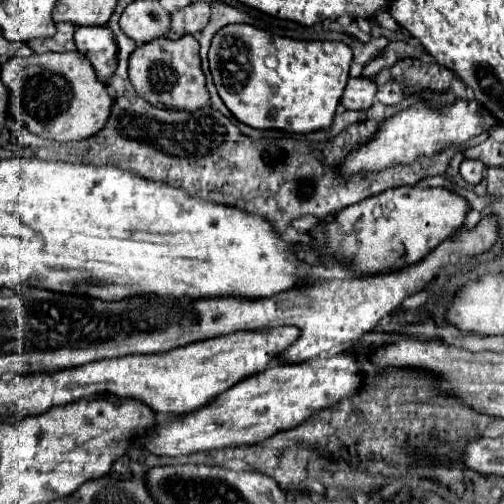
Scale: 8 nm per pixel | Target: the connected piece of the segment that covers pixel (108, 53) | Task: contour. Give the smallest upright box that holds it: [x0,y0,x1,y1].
[75,27,117,83]

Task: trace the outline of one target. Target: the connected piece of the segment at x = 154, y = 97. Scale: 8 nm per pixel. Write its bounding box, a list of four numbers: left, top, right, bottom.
[129,35,209,111]

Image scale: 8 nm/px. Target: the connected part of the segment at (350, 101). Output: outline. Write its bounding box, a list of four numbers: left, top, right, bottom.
[341,77,377,111]

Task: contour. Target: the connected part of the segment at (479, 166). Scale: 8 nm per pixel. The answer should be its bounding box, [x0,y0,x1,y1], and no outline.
[459,159,485,184]

